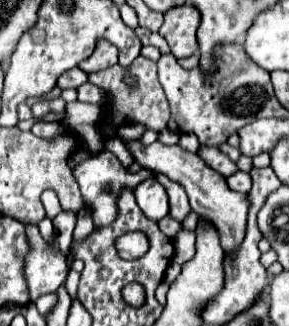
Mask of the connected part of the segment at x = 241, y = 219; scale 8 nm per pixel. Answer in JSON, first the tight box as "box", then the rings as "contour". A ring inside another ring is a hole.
{"box":[125,140,249,254],"contour":[[[127,140],[125,148],[143,168],[153,168],[157,172],[163,172],[165,176],[169,176],[171,180],[177,180],[185,188],[191,210],[197,212],[201,218],[209,220],[217,228],[221,246],[225,248],[227,254],[239,246],[239,242],[243,240],[243,234],[245,234],[245,224],[247,224],[247,210],[249,210],[247,194],[233,192],[227,186],[223,176],[217,176],[217,172],[209,170],[209,166],[197,154],[191,154],[191,152],[183,150],[181,146],[167,146],[161,142],[153,142],[153,144],[145,146],[145,144],[141,144],[141,140]]]}

